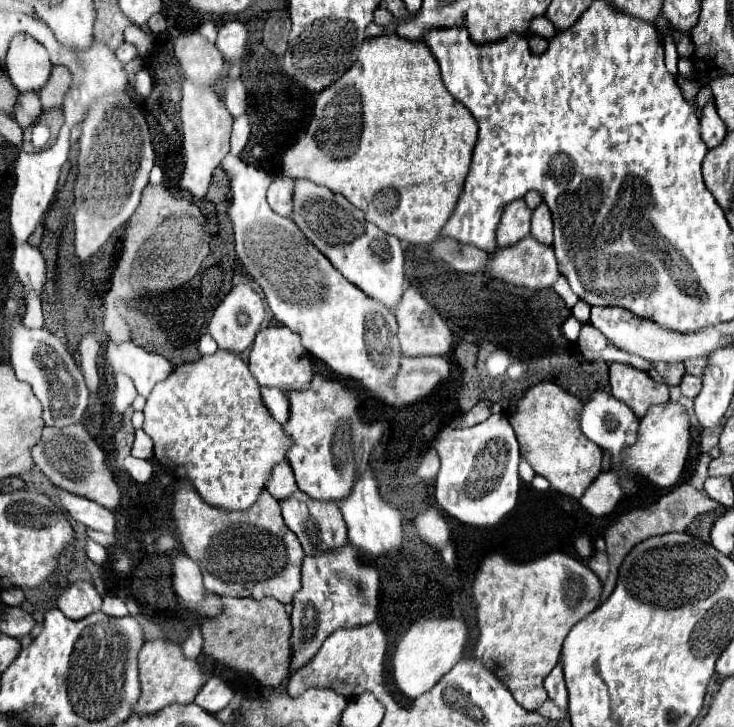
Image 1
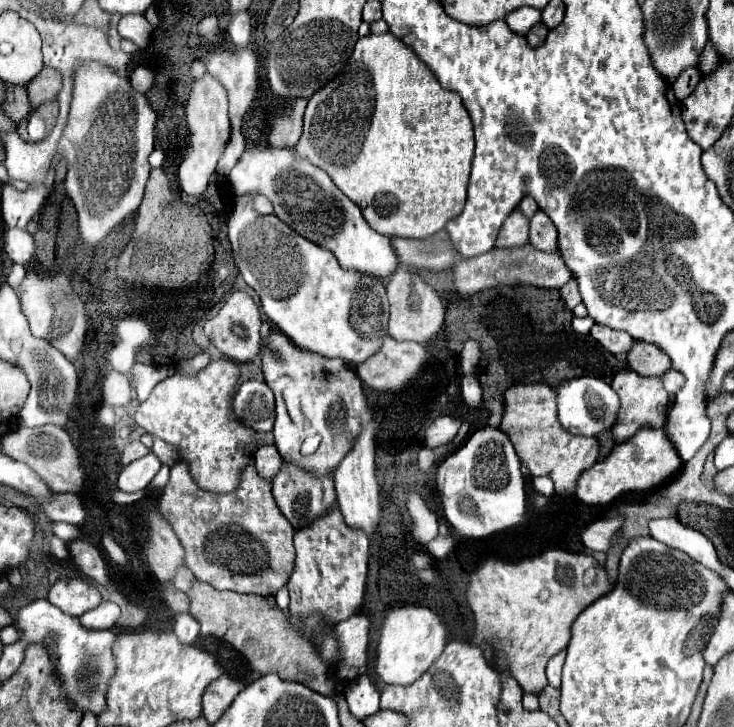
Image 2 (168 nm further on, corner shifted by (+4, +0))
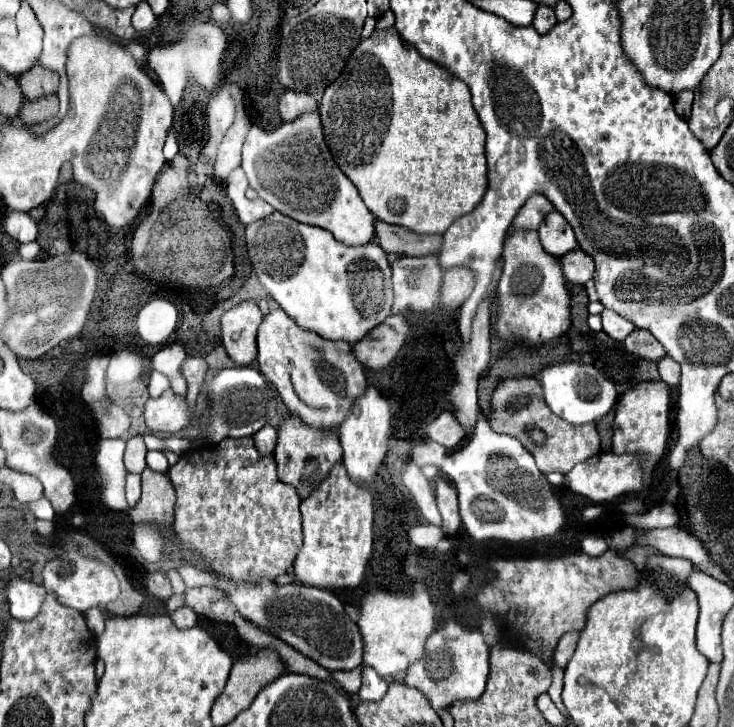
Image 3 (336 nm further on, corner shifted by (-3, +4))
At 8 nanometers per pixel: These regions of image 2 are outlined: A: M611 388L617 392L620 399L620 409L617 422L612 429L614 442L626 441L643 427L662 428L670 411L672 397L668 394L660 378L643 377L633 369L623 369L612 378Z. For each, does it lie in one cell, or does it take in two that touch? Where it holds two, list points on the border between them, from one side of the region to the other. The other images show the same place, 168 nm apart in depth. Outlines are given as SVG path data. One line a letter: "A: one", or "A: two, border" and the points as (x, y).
A: one

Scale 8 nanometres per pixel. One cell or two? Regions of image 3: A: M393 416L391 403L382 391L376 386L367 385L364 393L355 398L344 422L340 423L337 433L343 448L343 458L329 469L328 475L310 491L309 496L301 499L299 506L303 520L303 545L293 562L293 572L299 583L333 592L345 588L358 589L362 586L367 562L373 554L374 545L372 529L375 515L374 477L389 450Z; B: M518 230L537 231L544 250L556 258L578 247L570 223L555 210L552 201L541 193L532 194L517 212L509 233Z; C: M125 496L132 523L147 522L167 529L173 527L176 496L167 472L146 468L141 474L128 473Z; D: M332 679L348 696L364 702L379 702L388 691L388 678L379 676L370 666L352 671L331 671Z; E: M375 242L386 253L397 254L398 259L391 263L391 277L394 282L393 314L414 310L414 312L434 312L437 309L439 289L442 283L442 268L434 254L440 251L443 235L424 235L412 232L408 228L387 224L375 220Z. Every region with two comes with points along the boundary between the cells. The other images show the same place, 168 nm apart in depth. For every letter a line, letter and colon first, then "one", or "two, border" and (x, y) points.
A: two, border (342, 460), (347, 473), (353, 479), (366, 483), (372, 489)
B: two, border (554, 210), (540, 222), (537, 230)
C: two, border (141, 474), (138, 504), (128, 512)
D: two, border (361, 667), (360, 686), (355, 696)
E: two, border (433, 254), (415, 256), (398, 256)

